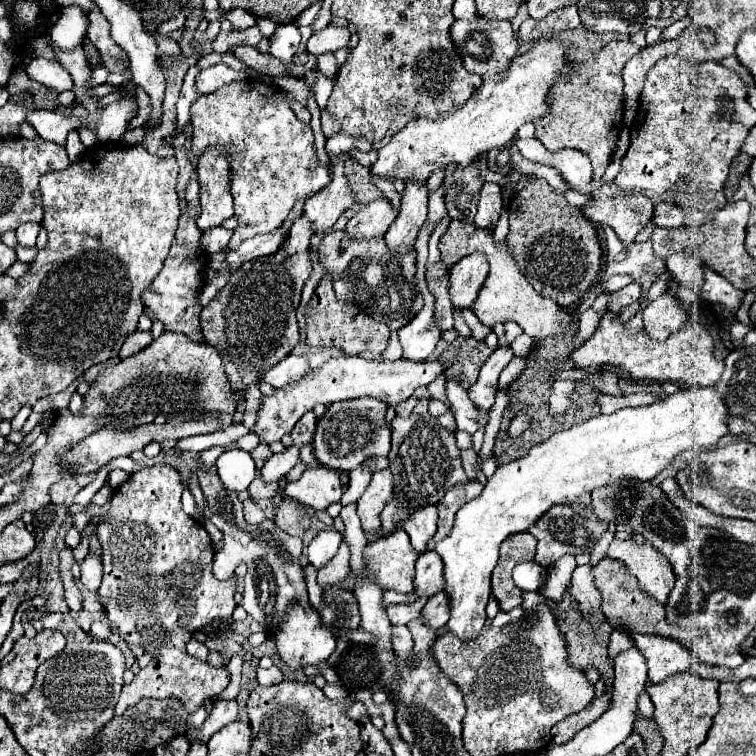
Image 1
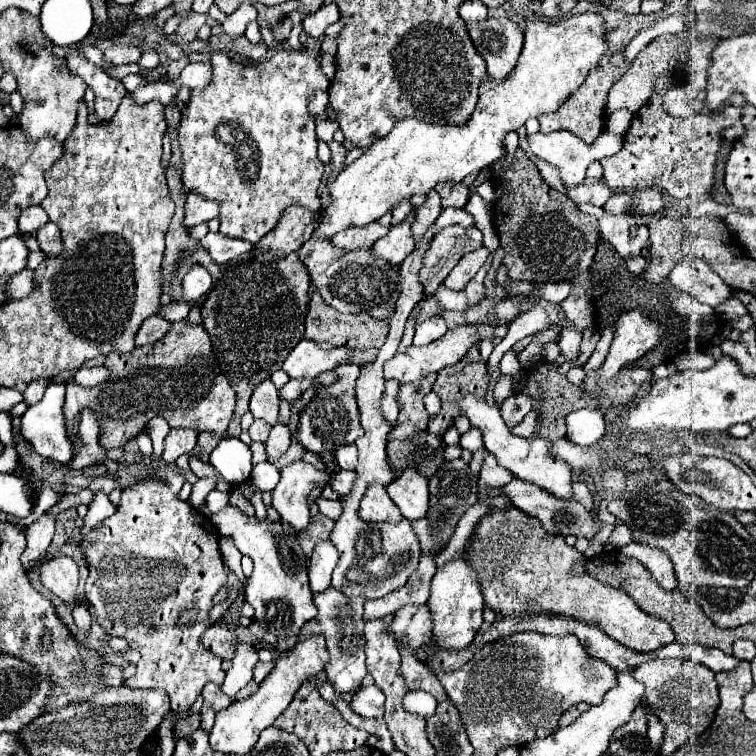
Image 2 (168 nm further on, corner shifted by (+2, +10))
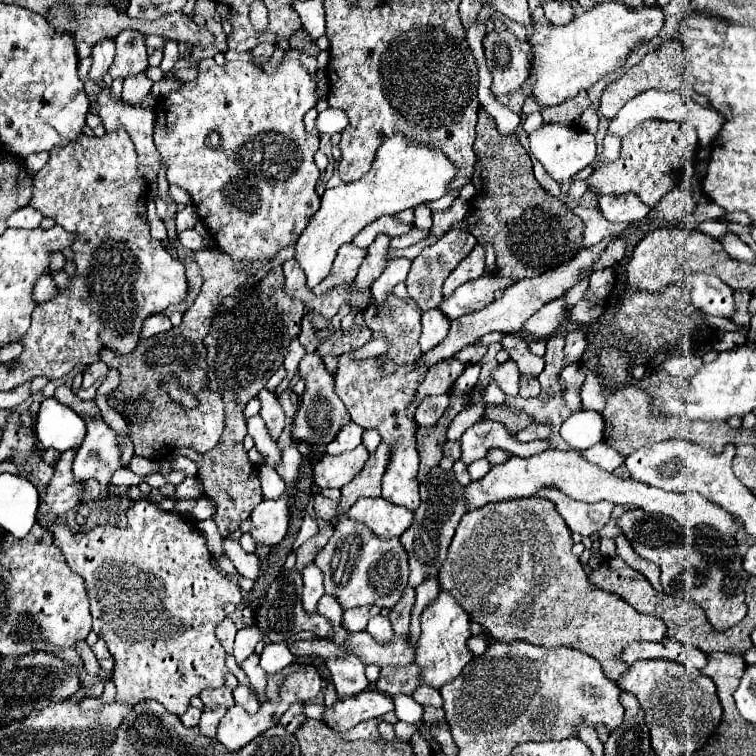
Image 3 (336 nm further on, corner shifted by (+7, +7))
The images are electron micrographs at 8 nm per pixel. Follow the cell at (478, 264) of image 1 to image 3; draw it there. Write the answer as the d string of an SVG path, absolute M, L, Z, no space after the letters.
M476 245L476 247L472 249L472 253L470 253L464 261L460 261L458 267L456 267L456 269L448 275L448 279L444 281L444 289L442 289L444 297L452 295L452 293L454 293L460 285L464 285L466 281L472 281L472 279L482 277L482 273L484 273L484 257L486 257L484 247Z

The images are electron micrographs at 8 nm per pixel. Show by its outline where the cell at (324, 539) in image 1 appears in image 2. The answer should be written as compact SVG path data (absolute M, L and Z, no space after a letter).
M321 540L309 562L309 582L313 592L323 592L331 584L331 572L339 560L337 548L333 548L331 540Z

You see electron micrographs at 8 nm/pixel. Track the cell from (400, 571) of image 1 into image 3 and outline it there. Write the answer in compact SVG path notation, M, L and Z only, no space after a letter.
M348 515L340 517L334 535L316 555L316 565L324 573L326 593L336 597L344 609L362 605L392 609L400 601L410 573L408 555L398 539L380 539L362 523L350 521Z

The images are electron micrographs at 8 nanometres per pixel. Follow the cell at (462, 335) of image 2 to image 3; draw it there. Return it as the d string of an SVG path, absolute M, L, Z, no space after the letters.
M612 235L612 239L604 239L600 241L600 245L596 247L588 247L588 249L580 249L578 255L574 255L574 259L570 259L568 263L562 263L560 267L552 269L552 271L546 271L544 275L538 275L538 277L532 277L532 279L520 279L518 283L514 283L512 287L508 287L508 291L504 291L504 295L496 301L492 301L488 307L476 311L476 313L468 313L468 315L462 315L460 319L452 321L452 327L450 327L450 333L448 333L448 339L444 339L438 347L434 347L432 351L424 353L422 357L422 363L426 363L428 367L436 365L438 361L444 361L444 359L450 359L454 357L460 349L464 349L466 345L472 345L476 339L480 339L482 335L486 333L492 333L492 331L500 331L500 333L518 333L522 329L522 325L526 323L526 319L530 319L544 303L548 301L554 301L558 297L562 297L570 287L574 287L578 281L582 281L584 277L588 277L594 269L594 263L600 259L602 251L608 247L610 241L614 241L616 235Z

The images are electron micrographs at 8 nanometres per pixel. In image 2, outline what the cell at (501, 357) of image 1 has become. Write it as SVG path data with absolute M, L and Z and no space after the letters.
M533 306L529 312L517 316L517 320L509 324L507 336L493 348L493 352L487 360L487 372L493 374L499 368L499 360L503 358L505 352L509 352L509 348L515 342L519 342L519 340L523 340L535 332L547 330L547 328L549 328L549 316L545 312L545 308L541 308L541 306Z

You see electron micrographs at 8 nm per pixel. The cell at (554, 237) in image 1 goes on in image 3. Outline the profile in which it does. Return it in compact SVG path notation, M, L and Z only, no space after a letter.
M480 109L478 111L478 125L476 125L476 171L472 175L472 183L476 187L474 197L470 199L470 215L476 215L478 221L468 227L468 231L480 241L490 241L496 251L496 273L502 277L512 279L526 279L536 277L544 271L550 271L558 267L560 263L566 263L582 249L582 231L584 223L556 197L546 193L540 183L536 181L532 173L532 161L526 153L526 149L520 145L518 135L500 135L496 129L494 119Z

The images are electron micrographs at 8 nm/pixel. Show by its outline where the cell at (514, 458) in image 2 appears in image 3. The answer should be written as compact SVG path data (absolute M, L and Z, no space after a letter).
M552 487L542 489L538 497L550 499L556 505L558 513L562 515L562 519L566 521L568 529L572 533L580 533L582 537L590 537L598 533L608 523L614 509L614 503L608 503L608 501L598 501L598 503L574 501Z

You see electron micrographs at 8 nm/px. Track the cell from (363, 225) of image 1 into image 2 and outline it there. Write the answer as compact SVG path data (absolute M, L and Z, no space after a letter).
M373 222L373 224L367 224L367 226L361 226L361 228L345 228L343 232L335 234L331 238L331 242L337 246L337 248L343 248L343 250L357 250L357 248L365 248L365 246L371 246L375 240L379 240L381 236L385 236L389 232L387 226L379 224L379 222Z

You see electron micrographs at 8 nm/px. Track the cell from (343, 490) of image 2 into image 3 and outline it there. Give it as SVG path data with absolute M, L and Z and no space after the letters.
M358 445L356 449L344 451L340 455L328 455L326 453L314 465L314 483L320 489L344 487L346 483L350 483L360 473L360 467L364 467L368 455L370 453L364 445Z

